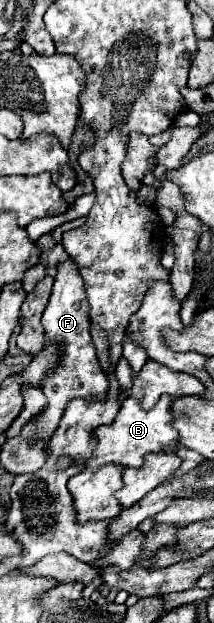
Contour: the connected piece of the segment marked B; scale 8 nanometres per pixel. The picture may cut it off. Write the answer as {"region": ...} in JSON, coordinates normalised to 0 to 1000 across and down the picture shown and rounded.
{"region":[[[748,636],[748,642],[701,658],[673,658],[673,655],[654,655],[645,642],[589,639],[570,645],[561,661],[533,671],[533,677],[495,681],[495,684],[458,684],[439,690],[439,703],[458,703],[458,713],[439,719],[439,732],[421,732],[421,738],[393,738],[393,754],[467,751],[477,745],[654,751],[673,742],[673,729],[757,726],[776,716],[804,716],[822,722],[841,713],[832,713],[832,693],[804,684],[813,661],[794,658],[794,648],[804,648],[794,636]]]}

